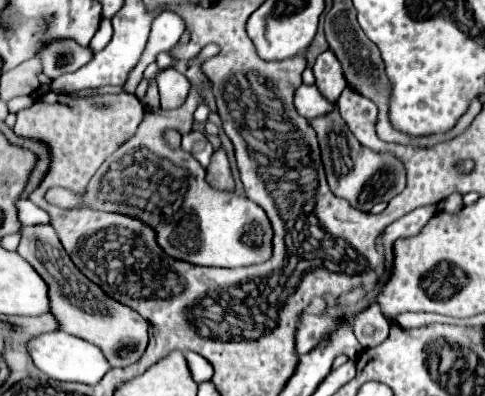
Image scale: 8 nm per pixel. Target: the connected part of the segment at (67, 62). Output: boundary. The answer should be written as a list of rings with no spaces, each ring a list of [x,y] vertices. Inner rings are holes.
[[[72,39],[50,41],[42,45],[36,55],[42,61],[42,73],[50,79],[58,79],[64,73],[74,73],[94,57],[90,47],[82,47]]]

